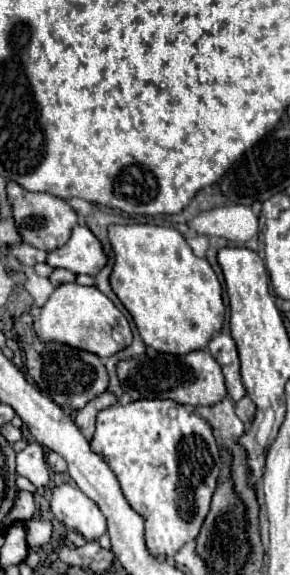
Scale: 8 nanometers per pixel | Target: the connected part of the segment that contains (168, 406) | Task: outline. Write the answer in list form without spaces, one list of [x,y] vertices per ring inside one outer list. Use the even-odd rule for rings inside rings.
[[[138,399],[138,401],[132,401],[128,405],[112,405],[112,407],[106,407],[98,413],[98,419],[96,419],[96,433],[92,437],[92,449],[96,453],[100,453],[106,463],[110,465],[112,473],[116,475],[122,491],[124,491],[124,497],[128,499],[128,503],[132,505],[134,511],[138,511],[144,521],[146,521],[146,547],[148,551],[154,555],[154,557],[172,557],[184,543],[188,543],[188,539],[196,539],[198,533],[200,533],[200,527],[210,511],[210,501],[212,501],[212,495],[214,495],[214,489],[216,489],[216,481],[218,481],[218,473],[220,473],[220,451],[218,451],[218,445],[216,445],[216,439],[214,439],[214,433],[212,433],[212,427],[208,425],[206,419],[202,419],[200,415],[196,415],[194,411],[190,411],[188,407],[176,403],[176,401],[170,401],[170,399]]]

